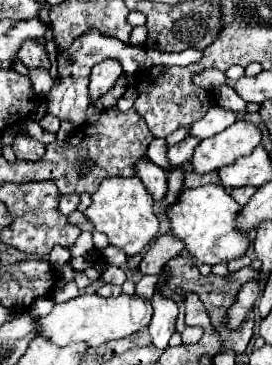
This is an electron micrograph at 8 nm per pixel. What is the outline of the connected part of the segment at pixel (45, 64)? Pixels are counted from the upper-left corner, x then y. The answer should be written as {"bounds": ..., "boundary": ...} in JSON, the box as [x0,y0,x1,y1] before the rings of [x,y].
{"bounds":[19,42,51,70],"boundary":[[[25,42],[25,46],[19,50],[19,60],[27,68],[43,68],[43,70],[51,68],[51,62],[47,58],[45,48],[37,46],[37,42]]]}

